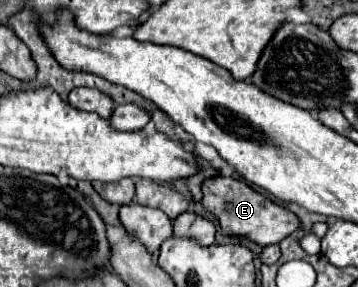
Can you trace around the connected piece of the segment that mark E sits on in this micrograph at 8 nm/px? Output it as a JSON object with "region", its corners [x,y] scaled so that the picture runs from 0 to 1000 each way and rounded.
{"region":[[[623,610],[584,617],[567,631],[561,666],[567,666],[561,721],[578,742],[595,742],[606,756],[617,812],[628,826],[696,833],[696,840],[740,861],[740,854],[779,847],[785,833],[796,833],[802,819],[813,819],[835,798],[835,763],[824,742],[813,742],[791,714],[751,700],[746,686],[718,672],[696,638],[684,638],[673,624],[623,617]]]}

